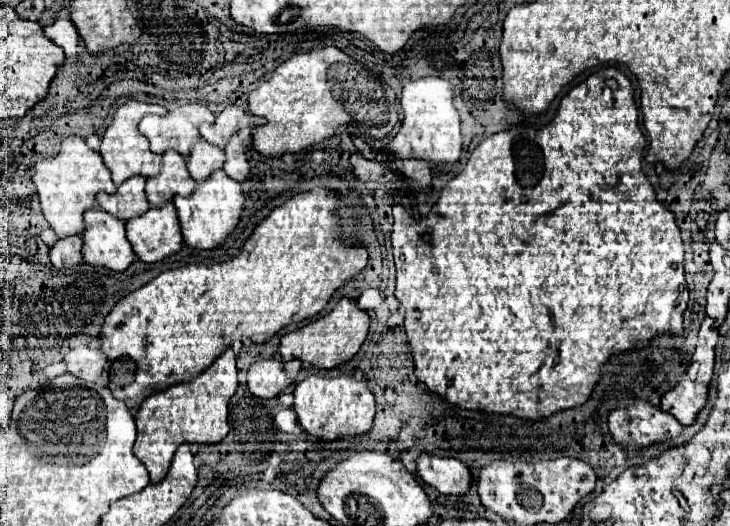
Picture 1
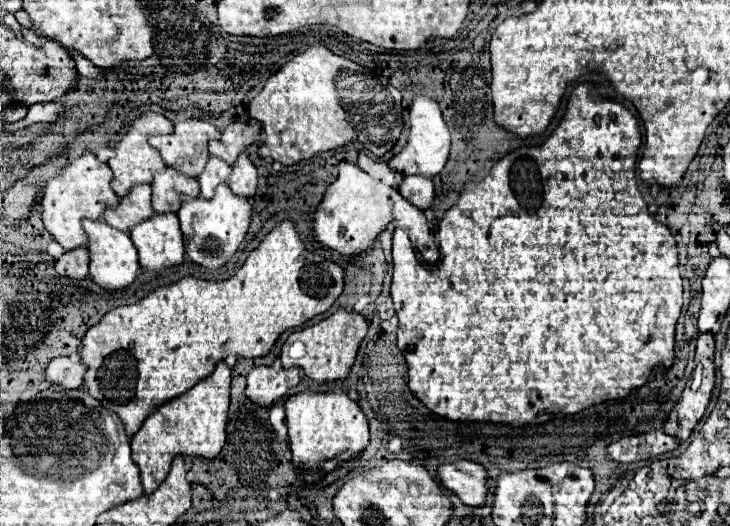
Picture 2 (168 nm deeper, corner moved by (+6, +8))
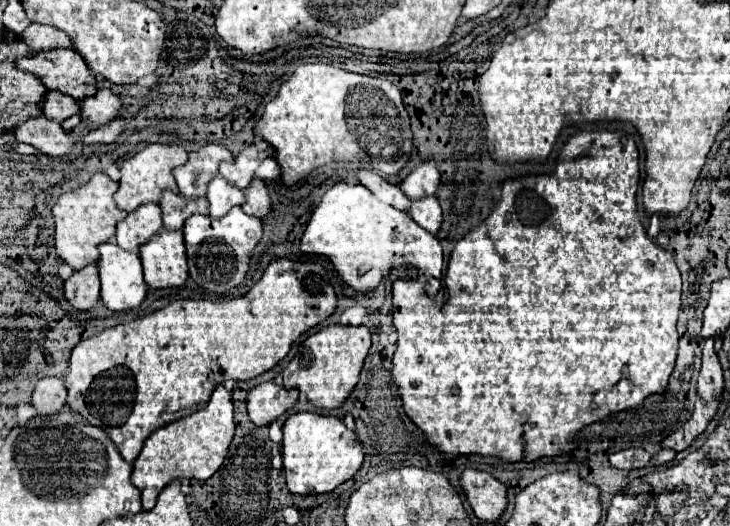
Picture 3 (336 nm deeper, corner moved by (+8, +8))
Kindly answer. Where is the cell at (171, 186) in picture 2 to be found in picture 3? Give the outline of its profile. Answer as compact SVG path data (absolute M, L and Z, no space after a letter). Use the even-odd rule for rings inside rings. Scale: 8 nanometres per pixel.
M170 190L164 192L162 202L162 218L164 218L164 226L166 230L182 230L186 218L190 218L190 214L208 214L208 200L206 198L198 198L198 200L188 200L180 194L174 194Z

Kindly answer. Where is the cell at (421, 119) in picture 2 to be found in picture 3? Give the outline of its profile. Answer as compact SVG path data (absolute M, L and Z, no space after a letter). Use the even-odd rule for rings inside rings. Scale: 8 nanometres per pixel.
M432 160L422 162L418 170L414 170L402 184L402 192L414 200L414 198L426 198L426 196L434 196L436 188L440 184L440 172L436 168L436 164Z

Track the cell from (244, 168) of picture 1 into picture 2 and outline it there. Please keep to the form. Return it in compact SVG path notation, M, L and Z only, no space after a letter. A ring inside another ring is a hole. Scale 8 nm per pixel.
M240 154L232 166L232 174L230 174L230 188L234 194L240 196L254 196L256 192L256 184L258 184L258 172L254 168L254 164L248 160L246 154Z

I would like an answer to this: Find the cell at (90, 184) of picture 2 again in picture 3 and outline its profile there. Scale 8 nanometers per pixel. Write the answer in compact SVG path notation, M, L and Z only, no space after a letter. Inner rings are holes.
M98 172L90 178L82 188L62 194L54 206L54 222L56 222L56 254L72 268L82 270L88 264L98 264L98 246L110 242L116 230L116 224L126 218L126 212L118 210L114 202L114 192L118 184L110 180L106 174Z

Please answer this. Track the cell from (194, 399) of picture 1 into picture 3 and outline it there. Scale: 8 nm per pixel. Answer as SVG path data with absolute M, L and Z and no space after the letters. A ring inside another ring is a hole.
M218 386L206 404L206 410L200 410L188 418L176 420L170 426L164 426L144 442L140 456L134 462L132 484L142 494L142 510L152 510L158 494L164 486L174 480L208 480L224 462L230 442L234 438L234 418L232 418L232 398L224 386Z

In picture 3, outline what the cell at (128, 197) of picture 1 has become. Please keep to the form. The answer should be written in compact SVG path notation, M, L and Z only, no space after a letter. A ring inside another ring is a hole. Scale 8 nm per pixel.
M144 204L140 206L136 212L130 212L120 224L118 224L118 230L116 230L116 244L128 252L134 252L138 254L140 252L140 246L146 244L154 234L158 234L162 230L162 210L158 204Z

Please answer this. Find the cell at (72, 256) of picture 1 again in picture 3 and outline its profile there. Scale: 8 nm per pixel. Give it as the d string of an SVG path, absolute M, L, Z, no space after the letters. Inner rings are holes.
M86 266L84 270L74 272L74 276L64 282L64 296L78 312L92 310L100 298L98 268Z

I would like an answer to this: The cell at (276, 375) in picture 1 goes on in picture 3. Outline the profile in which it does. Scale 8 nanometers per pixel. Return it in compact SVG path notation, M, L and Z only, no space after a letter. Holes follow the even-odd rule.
M262 382L248 394L248 416L256 426L268 426L292 410L296 400L298 390L286 390L274 382Z

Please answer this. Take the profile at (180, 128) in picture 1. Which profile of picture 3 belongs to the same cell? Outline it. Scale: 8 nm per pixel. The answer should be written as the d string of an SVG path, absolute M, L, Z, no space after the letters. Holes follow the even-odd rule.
M204 144L198 152L188 154L188 162L174 170L180 192L194 200L206 198L210 178L218 176L220 162L234 162L234 156L220 144Z

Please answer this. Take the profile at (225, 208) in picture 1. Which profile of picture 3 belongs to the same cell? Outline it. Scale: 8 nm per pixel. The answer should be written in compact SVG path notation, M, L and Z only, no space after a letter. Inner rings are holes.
M232 208L220 220L194 214L184 224L190 278L206 292L218 294L218 298L226 298L236 286L244 284L246 272L250 268L250 258L260 238L262 238L262 222L254 216L244 214L240 208Z

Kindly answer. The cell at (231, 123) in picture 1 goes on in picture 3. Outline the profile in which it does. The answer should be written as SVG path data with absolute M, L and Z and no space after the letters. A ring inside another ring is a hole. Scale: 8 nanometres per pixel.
M248 146L246 150L242 150L234 162L222 162L220 164L220 174L234 186L240 186L240 190L244 190L246 186L250 186L250 182L254 178L258 178L256 168L262 160L262 154L256 150L256 146Z

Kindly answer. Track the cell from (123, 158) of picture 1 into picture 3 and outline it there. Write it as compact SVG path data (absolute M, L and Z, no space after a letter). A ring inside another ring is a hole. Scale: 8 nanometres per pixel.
M150 144L142 152L138 152L136 156L124 160L122 166L120 166L120 172L122 172L120 188L114 194L114 200L116 200L118 208L124 210L124 212L134 212L138 206L158 204L164 190L178 192L178 186L176 186L172 170L182 166L182 164L186 164L186 158L188 158L188 154L186 154L186 150L182 146Z

